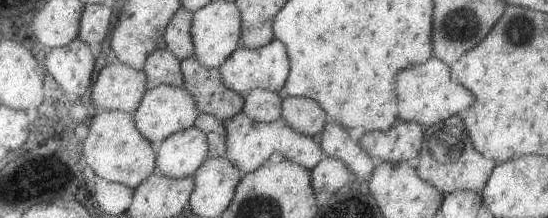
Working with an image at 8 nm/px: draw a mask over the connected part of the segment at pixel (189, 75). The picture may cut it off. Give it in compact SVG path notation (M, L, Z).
M193 56L181 61L181 69L185 75L185 88L197 99L197 107L202 113L211 114L222 121L226 121L245 109L244 95L226 87L219 68L206 68Z

